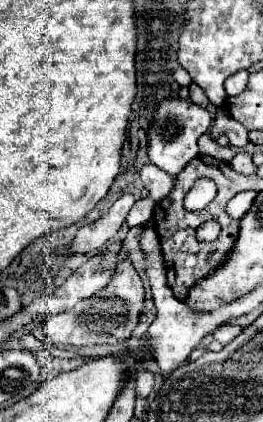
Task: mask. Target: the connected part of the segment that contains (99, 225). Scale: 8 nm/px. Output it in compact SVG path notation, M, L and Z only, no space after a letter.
M123 194L105 216L101 216L95 222L89 222L85 226L81 226L69 246L69 256L75 254L87 254L97 250L99 246L103 246L107 240L111 240L117 230L121 228L121 224L125 222L131 206L135 204L135 196L133 194Z

